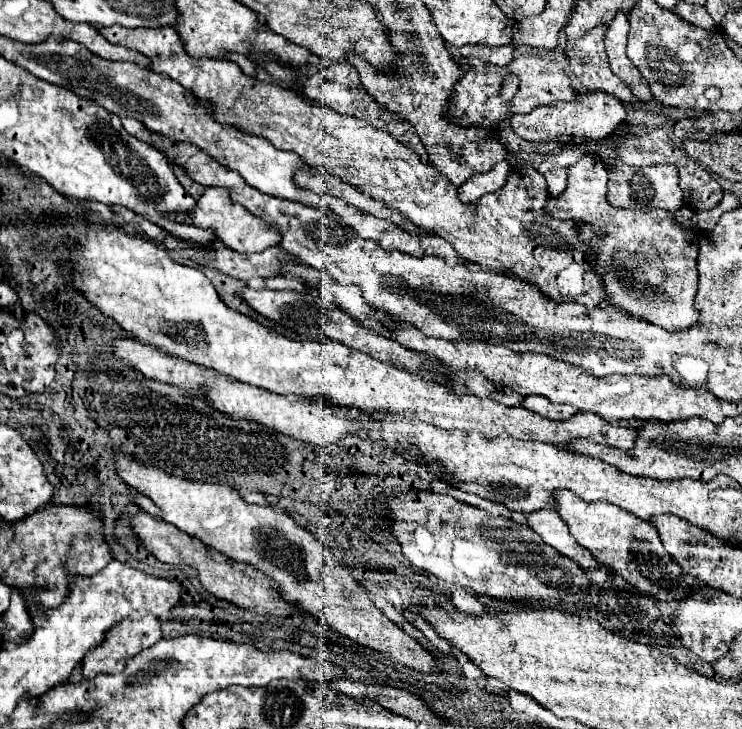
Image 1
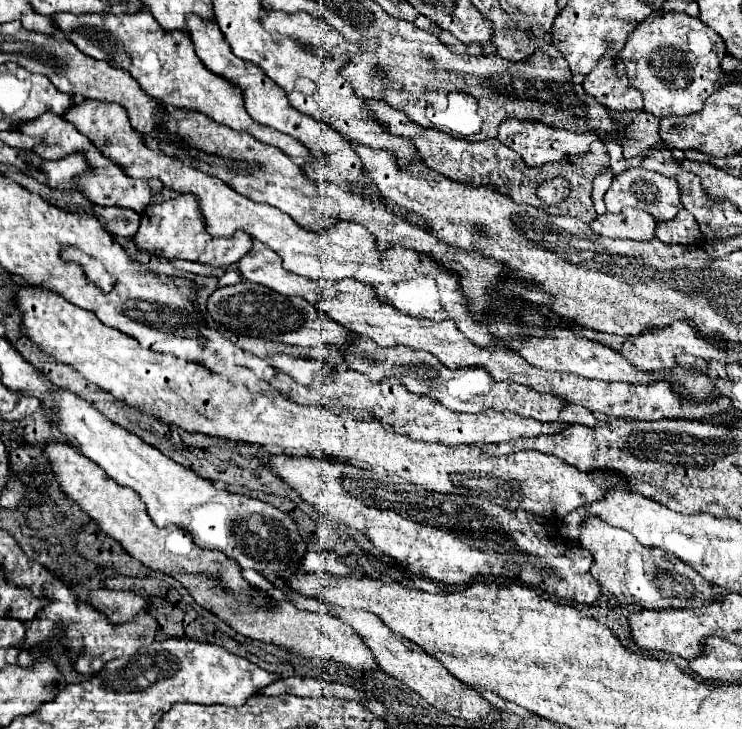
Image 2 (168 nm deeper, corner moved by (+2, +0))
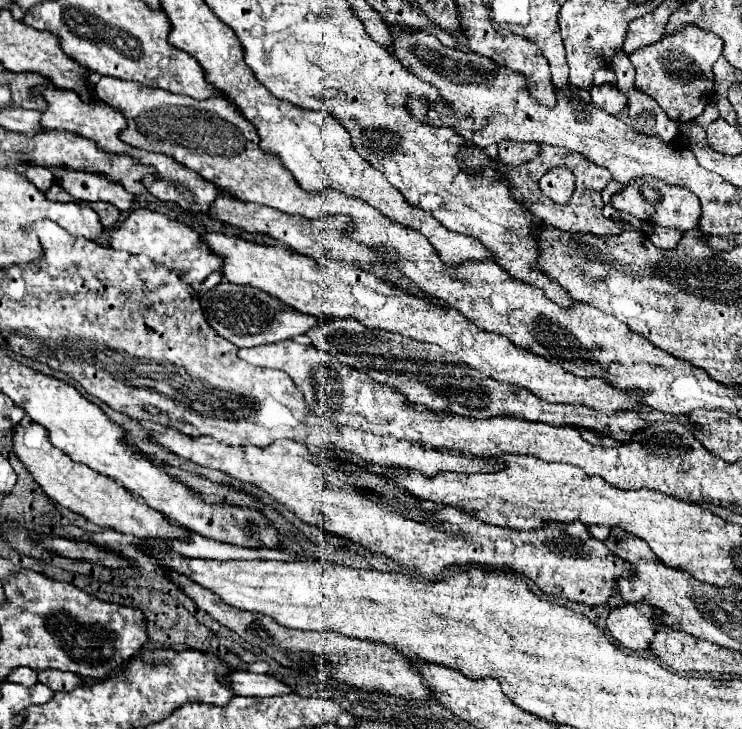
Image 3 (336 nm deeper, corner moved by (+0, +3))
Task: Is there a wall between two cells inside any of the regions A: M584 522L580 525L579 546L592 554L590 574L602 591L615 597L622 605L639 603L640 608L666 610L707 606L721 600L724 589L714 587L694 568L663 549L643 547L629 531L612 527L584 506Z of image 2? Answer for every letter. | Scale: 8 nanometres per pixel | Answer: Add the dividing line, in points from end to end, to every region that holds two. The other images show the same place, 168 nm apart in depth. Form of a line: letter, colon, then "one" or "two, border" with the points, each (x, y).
A: one

